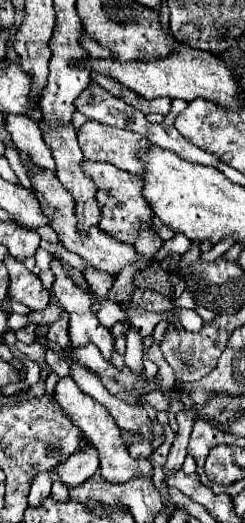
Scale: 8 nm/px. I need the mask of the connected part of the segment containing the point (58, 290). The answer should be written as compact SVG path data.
M55 259L51 263L51 269L55 273L55 285L53 285L53 295L57 303L69 313L69 339L71 345L79 347L83 343L95 343L101 353L105 353L107 359L111 359L113 351L113 337L111 333L99 323L97 315L91 311L91 295L77 287L67 271L65 263Z

